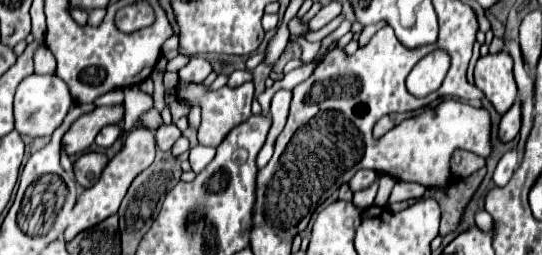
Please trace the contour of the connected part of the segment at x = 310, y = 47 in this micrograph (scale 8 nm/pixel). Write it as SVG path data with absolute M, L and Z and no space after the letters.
M290 35L290 40L303 47L303 53L301 53L301 61L303 63L309 63L317 55L317 51L319 51L319 43L309 43L303 36Z

